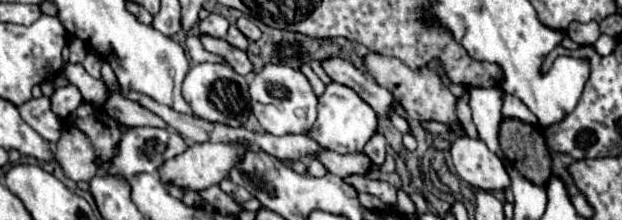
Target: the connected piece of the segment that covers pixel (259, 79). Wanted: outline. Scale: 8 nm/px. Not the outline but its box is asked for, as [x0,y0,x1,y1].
[249,64,317,136]

